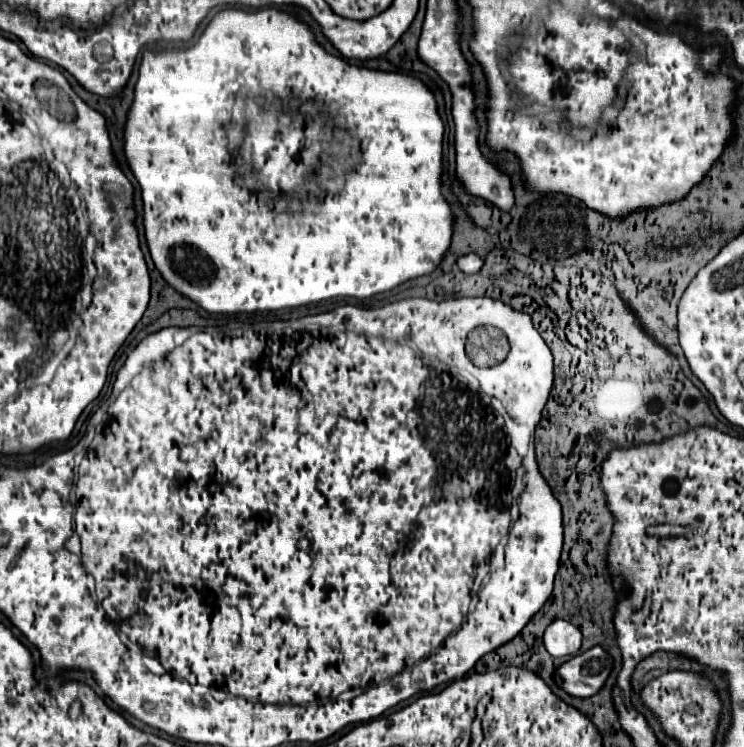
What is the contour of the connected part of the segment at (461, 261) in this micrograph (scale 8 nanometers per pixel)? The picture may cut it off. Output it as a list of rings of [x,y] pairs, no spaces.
[[[465,254],[465,256],[459,256],[457,258],[457,266],[461,272],[465,274],[475,274],[481,270],[483,266],[483,260],[477,256],[477,254]]]

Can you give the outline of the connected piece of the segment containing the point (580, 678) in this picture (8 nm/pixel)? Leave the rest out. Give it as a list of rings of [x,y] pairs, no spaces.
[[[595,646],[587,652],[573,656],[555,670],[557,684],[575,698],[589,698],[601,690],[611,674],[611,658],[603,648]]]

